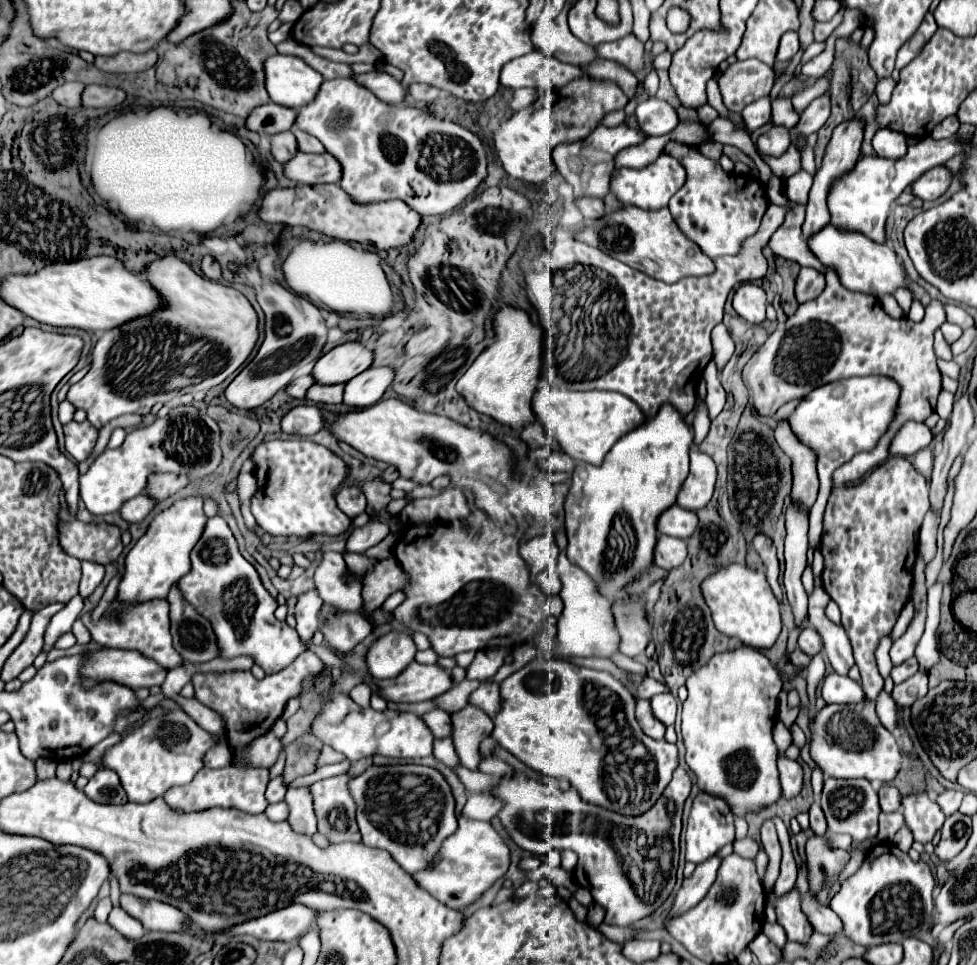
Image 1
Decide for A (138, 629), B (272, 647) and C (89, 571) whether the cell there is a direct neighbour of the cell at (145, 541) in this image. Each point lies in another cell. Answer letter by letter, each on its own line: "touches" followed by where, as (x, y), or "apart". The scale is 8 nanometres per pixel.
A: touches (139, 602)
B: touches (192, 549)
C: apart

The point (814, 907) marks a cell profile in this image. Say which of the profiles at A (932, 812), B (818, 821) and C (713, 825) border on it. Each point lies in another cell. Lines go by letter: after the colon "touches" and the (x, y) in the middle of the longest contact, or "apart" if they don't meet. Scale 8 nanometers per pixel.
A: apart
B: apart
C: apart

